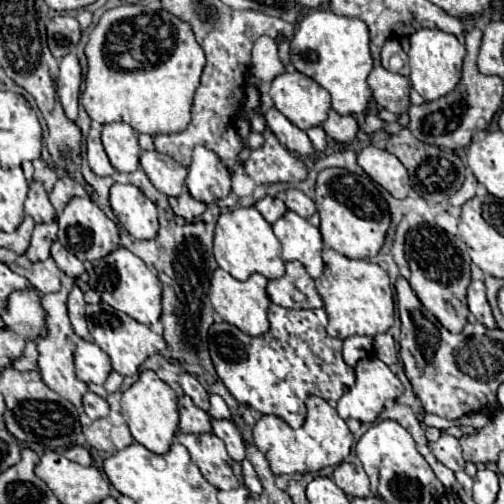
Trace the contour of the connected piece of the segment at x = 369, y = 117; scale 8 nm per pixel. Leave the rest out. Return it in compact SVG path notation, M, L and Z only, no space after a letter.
M370 108L370 110L366 112L366 116L364 116L362 130L364 130L364 132L368 132L368 134L372 134L372 132L376 132L376 130L384 130L384 126L386 126L386 122L384 122L384 120L380 120L378 112L374 112L374 110Z

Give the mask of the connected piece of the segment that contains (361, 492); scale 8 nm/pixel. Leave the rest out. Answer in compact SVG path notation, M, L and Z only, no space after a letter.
M342 462L334 468L334 482L340 490L344 490L348 496L370 496L370 480L366 472L358 464Z

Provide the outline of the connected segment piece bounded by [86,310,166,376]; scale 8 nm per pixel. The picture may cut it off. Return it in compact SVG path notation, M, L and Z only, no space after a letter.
M100 310L92 316L86 318L88 320L88 330L94 338L94 342L110 356L110 362L112 362L112 368L122 374L122 376L134 376L138 374L138 368L140 364L150 358L152 354L156 352L162 352L166 348L166 342L162 336L154 334L148 326L136 322L134 318L130 318L128 314L122 314L122 312L110 312L110 310Z

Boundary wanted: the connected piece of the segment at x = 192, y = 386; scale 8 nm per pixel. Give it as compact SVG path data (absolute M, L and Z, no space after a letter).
M180 374L178 384L182 386L184 394L188 394L188 396L194 400L194 404L196 404L198 408L202 408L202 410L206 410L206 412L210 410L208 392L206 392L206 388L204 388L192 374Z

